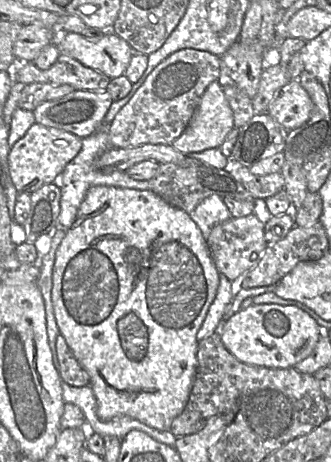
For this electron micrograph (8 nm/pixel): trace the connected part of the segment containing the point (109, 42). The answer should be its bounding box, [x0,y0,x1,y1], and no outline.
[55,31,134,79]

